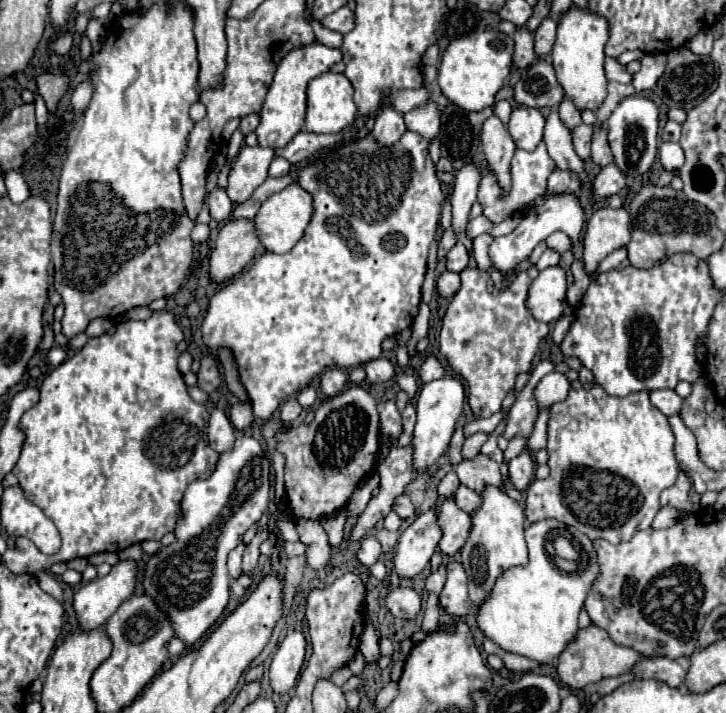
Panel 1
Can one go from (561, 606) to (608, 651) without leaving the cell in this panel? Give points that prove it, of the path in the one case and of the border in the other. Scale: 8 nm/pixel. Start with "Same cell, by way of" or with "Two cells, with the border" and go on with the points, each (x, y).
Two cells, with the border (555, 662), (560, 657), (560, 654), (564, 652), (566, 648), (568, 648), (569, 643), (573, 641), (575, 637), (577, 637), (577, 633), (581, 629)

